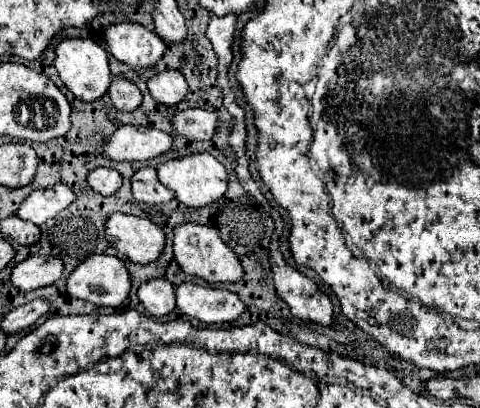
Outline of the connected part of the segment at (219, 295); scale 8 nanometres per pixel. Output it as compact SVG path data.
M182 283L176 287L176 307L180 313L202 323L234 321L246 309L238 295L226 289L202 287L196 283Z

